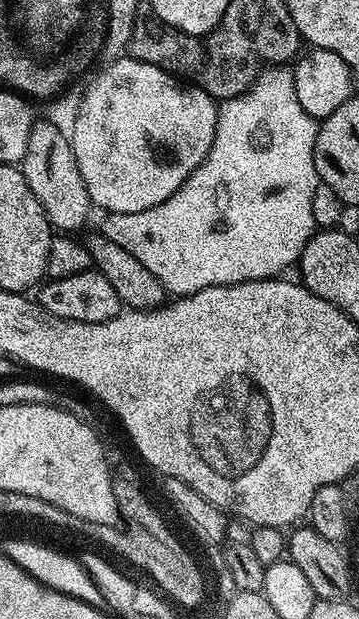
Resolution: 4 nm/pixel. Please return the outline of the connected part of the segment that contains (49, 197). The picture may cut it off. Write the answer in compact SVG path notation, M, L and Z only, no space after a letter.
M37 120L30 131L30 143L26 143L22 168L26 183L30 191L34 191L53 230L64 235L79 234L85 228L83 225L87 223L88 216L94 213L94 206L82 179L82 171L78 171L69 134L65 130L63 133L52 121Z

